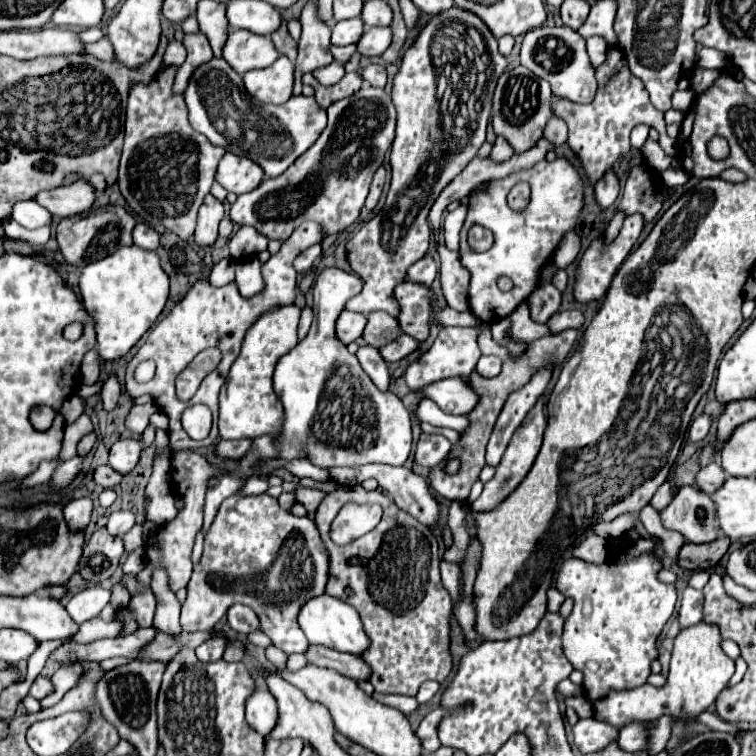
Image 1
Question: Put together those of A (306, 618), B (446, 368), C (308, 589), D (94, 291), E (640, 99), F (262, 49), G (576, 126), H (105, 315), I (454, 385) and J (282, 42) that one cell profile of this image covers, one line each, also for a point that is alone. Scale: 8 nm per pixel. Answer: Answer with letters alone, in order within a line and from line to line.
A
B
C
D H
E G
F
I
J

